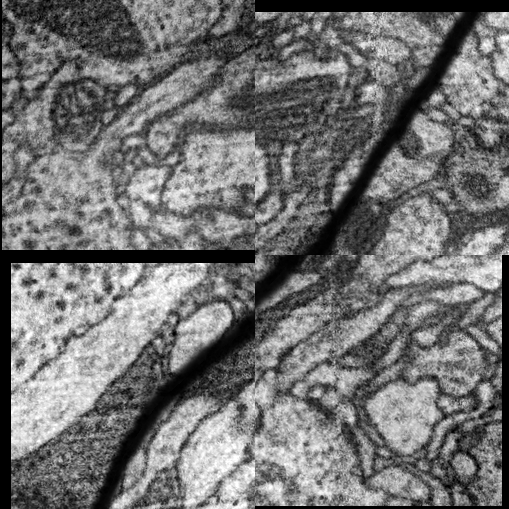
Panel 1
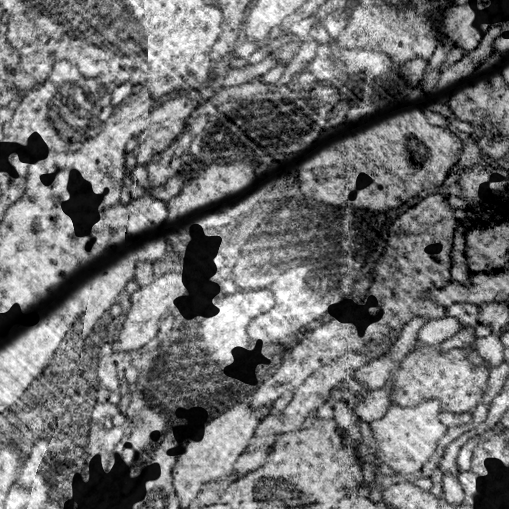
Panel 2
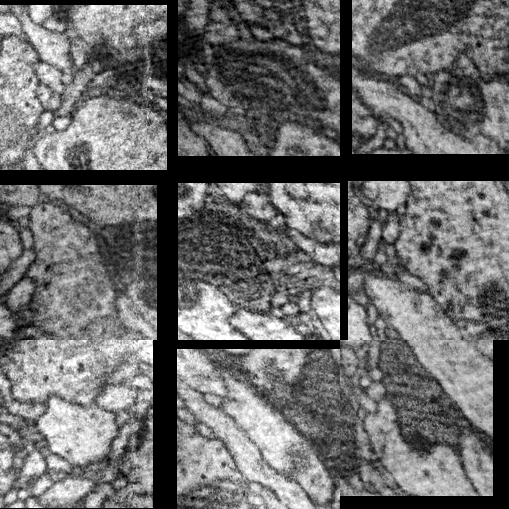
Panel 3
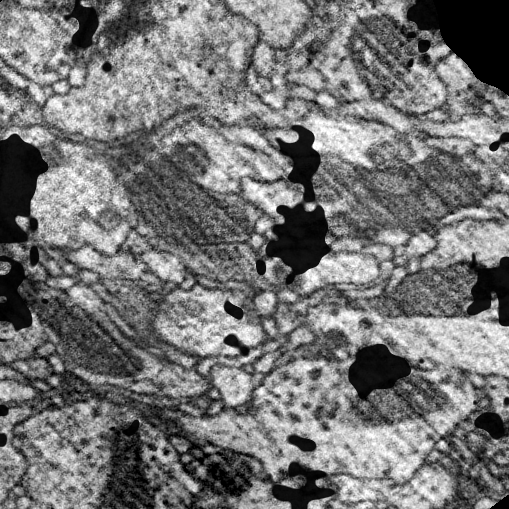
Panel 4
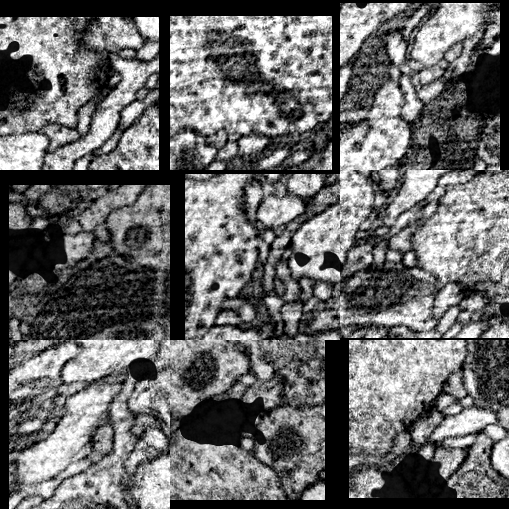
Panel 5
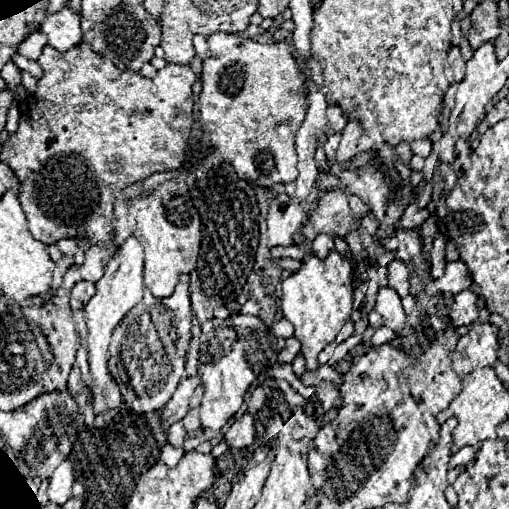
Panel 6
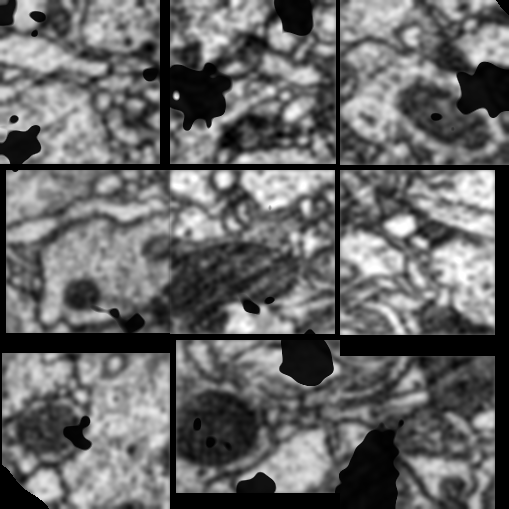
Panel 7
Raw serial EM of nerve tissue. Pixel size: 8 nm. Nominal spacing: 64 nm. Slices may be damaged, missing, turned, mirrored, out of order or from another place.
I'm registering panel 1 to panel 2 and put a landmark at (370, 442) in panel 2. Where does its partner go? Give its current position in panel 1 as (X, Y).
(361, 425)

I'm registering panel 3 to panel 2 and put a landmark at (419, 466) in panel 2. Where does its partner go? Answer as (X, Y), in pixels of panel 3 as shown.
(63, 458)

